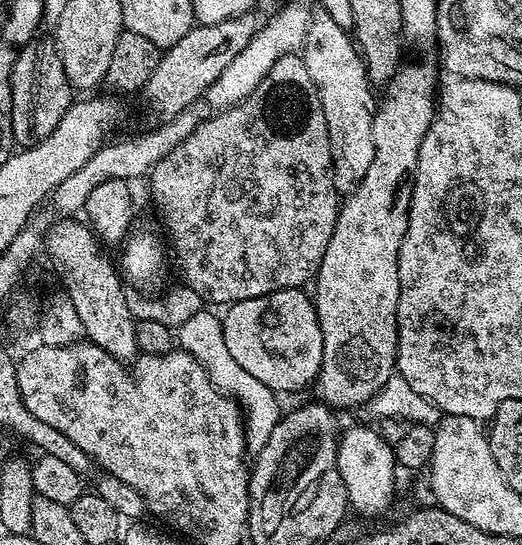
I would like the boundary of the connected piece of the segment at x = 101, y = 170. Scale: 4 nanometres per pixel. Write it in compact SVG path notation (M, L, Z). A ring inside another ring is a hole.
M194 104L183 112L179 112L179 116L175 116L170 122L154 125L154 130L147 134L139 134L135 138L129 138L123 142L110 141L102 146L95 152L95 156L91 156L91 160L87 160L87 164L83 164L83 168L71 172L71 176L67 176L67 180L63 180L63 184L54 188L51 203L53 202L54 208L58 210L58 215L80 215L85 209L87 196L91 196L91 192L95 192L95 188L107 180L123 180L132 183L133 178L144 179L153 166L159 164L159 160L163 160L163 156L167 156L167 152L174 150L191 134L193 129L206 117L206 114L207 111L201 107L201 104Z

